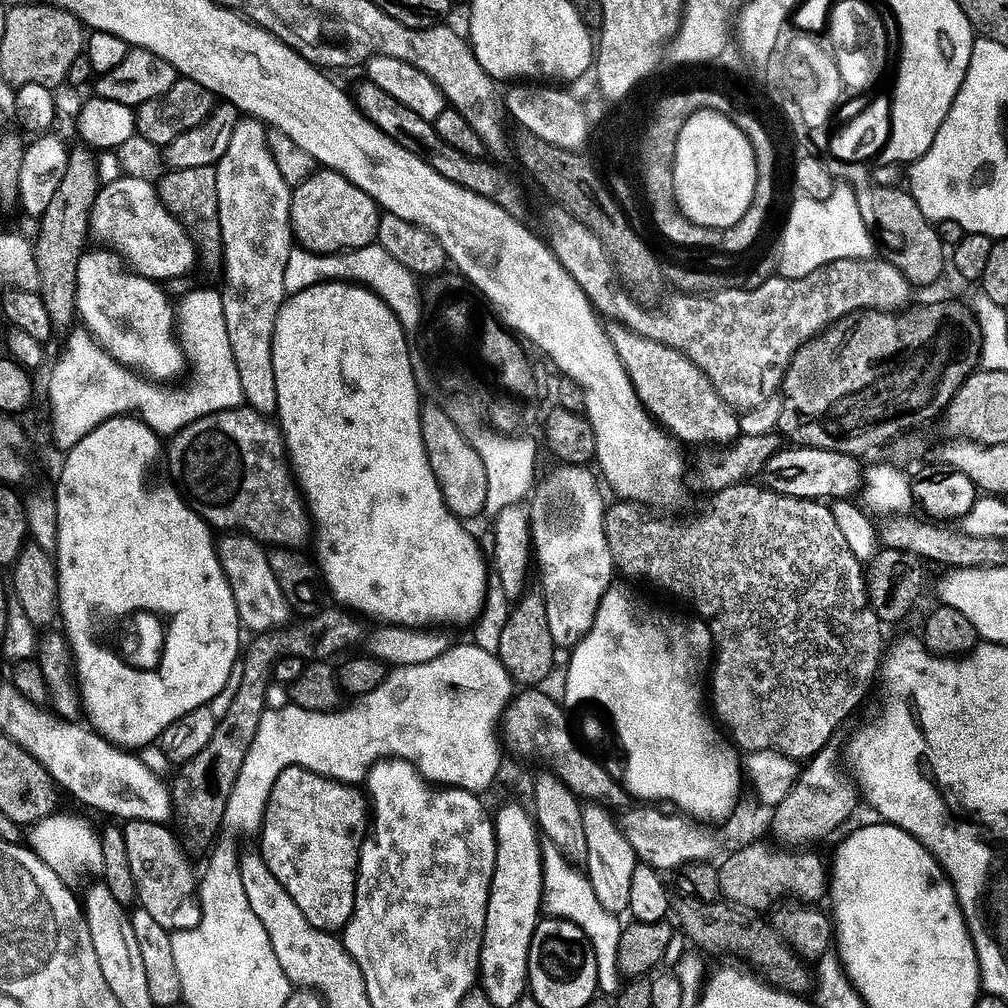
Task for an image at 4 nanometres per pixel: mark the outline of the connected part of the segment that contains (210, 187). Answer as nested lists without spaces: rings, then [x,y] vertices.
[[[198,166],[194,170],[168,170],[158,182],[158,191],[166,210],[180,220],[180,224],[196,241],[202,253],[202,264],[219,273],[224,266],[222,226],[219,224],[218,174],[215,168]]]

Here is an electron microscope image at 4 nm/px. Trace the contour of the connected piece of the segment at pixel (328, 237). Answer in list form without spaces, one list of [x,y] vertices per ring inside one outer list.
[[[316,170],[292,193],[292,235],[295,243],[306,251],[323,256],[375,245],[381,215],[380,205],[370,198],[370,194],[358,190],[354,182],[337,172]]]

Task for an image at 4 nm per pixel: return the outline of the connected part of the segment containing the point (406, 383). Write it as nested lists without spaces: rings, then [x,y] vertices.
[[[322,283],[313,288],[306,289],[304,293],[298,293],[297,296],[288,296],[284,305],[281,308],[281,313],[278,314],[277,328],[274,330],[273,338],[273,370],[274,376],[277,378],[277,413],[278,423],[284,433],[284,442],[288,446],[288,459],[292,461],[292,470],[296,478],[296,483],[300,485],[300,491],[304,494],[304,503],[307,504],[310,513],[311,523],[314,525],[314,540],[316,544],[316,556],[318,561],[318,572],[322,577],[324,576],[323,587],[328,587],[332,591],[332,596],[337,605],[342,609],[351,610],[353,613],[359,614],[361,617],[367,618],[369,616],[372,620],[378,620],[381,625],[400,625],[404,628],[427,629],[429,626],[442,626],[438,624],[468,624],[471,625],[473,621],[479,617],[484,608],[484,602],[487,598],[488,579],[490,577],[490,564],[486,559],[486,553],[480,546],[477,537],[471,532],[468,533],[465,525],[462,523],[460,517],[454,516],[452,511],[446,506],[446,502],[442,498],[442,490],[438,486],[438,482],[434,478],[434,470],[430,470],[430,458],[426,454],[426,446],[424,445],[424,438],[422,436],[422,418],[420,417],[422,411],[422,403],[420,404],[420,393],[422,388],[416,381],[416,372],[412,369],[412,357],[414,355],[413,349],[408,349],[410,339],[404,332],[403,326],[400,324],[398,317],[392,312],[390,306],[366,287],[361,287],[356,283]]]

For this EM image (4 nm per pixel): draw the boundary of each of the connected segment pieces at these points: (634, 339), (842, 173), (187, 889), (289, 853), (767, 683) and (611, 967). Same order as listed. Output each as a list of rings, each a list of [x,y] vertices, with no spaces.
[[[613,323],[607,331],[618,357],[629,372],[638,398],[665,432],[685,445],[693,446],[729,446],[741,437],[741,417],[737,409],[720,397],[710,378],[706,378],[706,374],[698,370],[694,362],[690,362],[678,350],[642,338],[618,323]]]
[[[827,155],[824,161],[831,176],[854,192],[862,220],[870,232],[880,232],[885,246],[891,251],[888,259],[892,265],[914,288],[934,285],[944,270],[944,246],[937,227],[922,214],[911,192],[898,186],[874,183],[871,171],[863,163],[840,161],[832,155]]]
[[[127,821],[123,825],[130,868],[139,896],[138,904],[169,933],[194,930],[202,922],[198,891],[198,872],[192,869],[182,845],[176,841],[173,830],[166,824]]]
[[[287,768],[278,778],[278,782],[274,782],[274,790],[270,794],[268,805],[266,806],[264,827],[258,833],[258,839],[260,839],[258,848],[263,855],[266,866],[270,868],[271,873],[285,887],[290,897],[294,898],[294,902],[298,904],[299,909],[302,910],[310,923],[324,932],[336,934],[348,927],[348,923],[356,909],[356,875],[360,869],[360,851],[364,846],[364,838],[369,831],[370,801],[359,787],[350,784],[340,784],[337,780],[328,780],[324,776],[319,776],[317,772],[310,771],[309,768]]]
[[[745,482],[742,484],[734,485],[734,487],[727,489],[724,492],[717,492],[711,497],[712,501],[708,504],[708,509],[705,510],[701,516],[696,517],[694,520],[663,520],[660,516],[651,516],[644,508],[639,508],[636,504],[616,504],[614,503],[607,509],[607,516],[605,518],[605,530],[608,534],[610,550],[613,551],[614,562],[617,569],[621,573],[624,572],[632,580],[645,580],[648,584],[653,584],[656,588],[661,588],[664,592],[669,592],[672,596],[677,596],[680,600],[685,600],[694,611],[701,621],[708,625],[709,634],[711,636],[712,643],[720,640],[720,672],[715,669],[711,669],[710,680],[712,681],[712,692],[710,688],[710,708],[714,713],[715,719],[719,721],[725,728],[728,727],[732,731],[732,737],[730,737],[731,743],[736,748],[748,752],[759,752],[759,754],[765,754],[769,749],[769,744],[773,747],[783,748],[784,756],[788,757],[792,762],[808,762],[813,756],[819,754],[819,752],[825,751],[829,747],[828,743],[832,740],[832,735],[847,722],[853,715],[852,704],[857,704],[856,700],[862,703],[862,705],[869,699],[868,690],[872,682],[876,682],[878,673],[881,671],[882,659],[886,654],[886,645],[884,646],[884,631],[886,631],[885,625],[882,624],[878,618],[878,614],[871,606],[871,598],[868,596],[868,582],[866,579],[865,565],[861,564],[858,558],[854,558],[854,550],[850,550],[850,542],[846,542],[846,534],[842,534],[842,529],[838,527],[838,522],[834,518],[832,508],[827,503],[817,502],[815,500],[799,500],[798,498],[790,498],[789,496],[783,496],[777,492],[772,492],[769,488],[761,486],[756,482]]]
[[[551,844],[543,847],[544,853],[544,907],[545,913],[553,919],[573,921],[590,938],[594,946],[594,958],[598,958],[598,986],[603,995],[619,997],[622,991],[622,975],[619,968],[619,943],[624,932],[613,911],[602,906],[594,893],[587,875],[576,869],[557,848]]]

